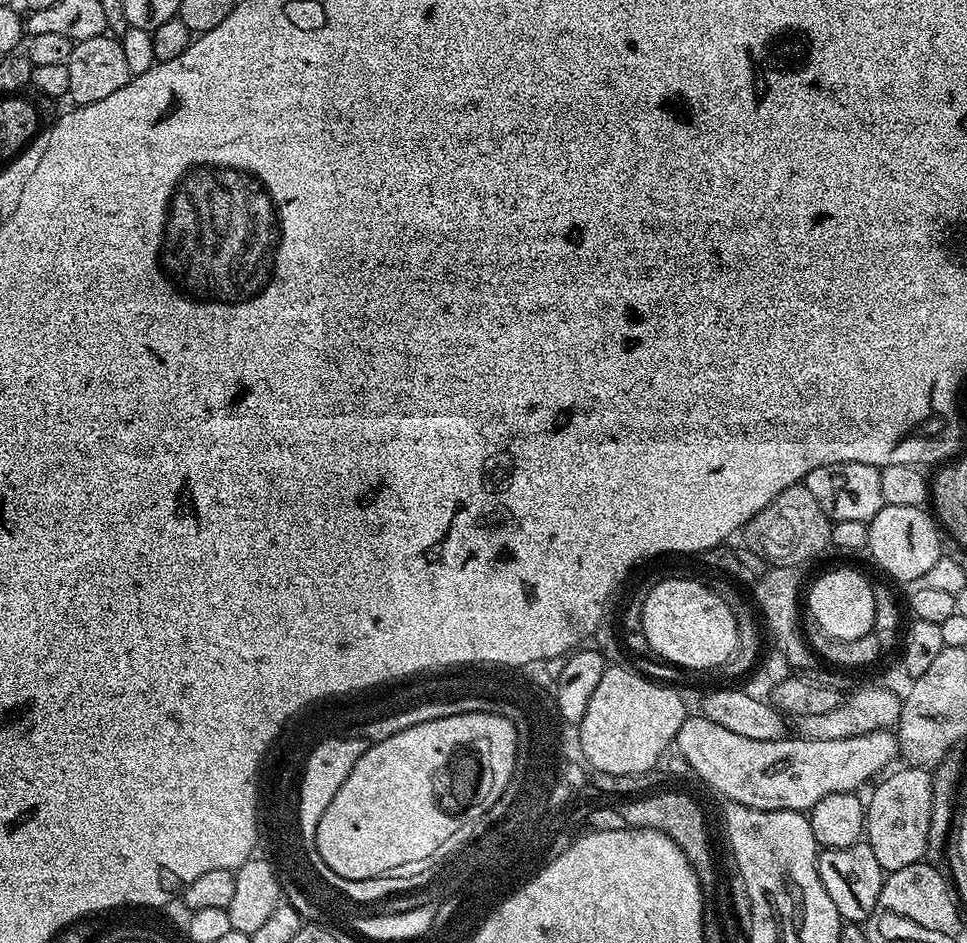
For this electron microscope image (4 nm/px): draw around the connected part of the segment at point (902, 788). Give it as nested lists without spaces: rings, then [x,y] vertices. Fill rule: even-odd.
[[[903,767],[897,772],[889,771],[866,800],[863,835],[885,873],[921,863],[926,854],[926,838],[930,838],[932,772],[926,768]]]

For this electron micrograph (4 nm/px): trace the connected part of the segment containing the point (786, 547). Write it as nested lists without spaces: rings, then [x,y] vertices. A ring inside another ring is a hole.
[[[803,482],[790,486],[770,502],[750,523],[742,529],[743,543],[761,557],[764,562],[772,566],[801,566],[807,560],[820,556],[824,551],[829,551],[832,543],[833,521],[818,506],[814,494],[806,490]]]

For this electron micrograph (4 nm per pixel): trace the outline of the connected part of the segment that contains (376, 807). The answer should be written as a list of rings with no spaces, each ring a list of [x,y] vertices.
[[[496,713],[453,714],[450,717],[435,718],[434,721],[420,722],[406,730],[398,730],[398,734],[393,734],[390,738],[370,746],[362,754],[362,758],[358,758],[358,762],[354,762],[354,770],[350,770],[350,778],[346,778],[346,782],[342,782],[338,794],[334,794],[330,806],[322,814],[322,822],[318,822],[316,834],[318,854],[322,854],[322,858],[330,865],[330,870],[335,870],[340,875],[341,880],[375,880],[378,876],[396,874],[401,870],[423,865],[425,862],[431,861],[441,850],[447,849],[465,829],[480,820],[498,802],[503,791],[506,790],[506,786],[512,781],[512,775],[516,769],[516,758],[515,726],[511,720],[500,717]]]

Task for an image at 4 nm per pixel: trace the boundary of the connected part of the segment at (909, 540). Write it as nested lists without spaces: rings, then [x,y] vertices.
[[[885,504],[884,508],[882,510],[878,510],[878,514],[876,515],[876,517],[868,524],[867,551],[869,553],[872,552],[873,562],[876,563],[877,566],[880,567],[886,575],[893,576],[893,578],[896,580],[916,580],[912,582],[920,582],[923,581],[926,570],[930,570],[930,566],[934,566],[934,562],[938,562],[938,558],[941,556],[939,544],[940,534],[941,529],[938,527],[937,521],[933,519],[933,517],[929,515],[929,513],[925,511],[924,508],[915,508],[914,506],[890,506],[889,504]]]

